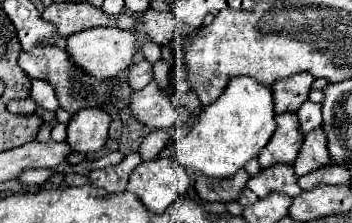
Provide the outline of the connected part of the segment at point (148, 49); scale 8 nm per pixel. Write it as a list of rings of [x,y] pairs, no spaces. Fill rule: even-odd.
[[[143,42],[139,46],[139,50],[145,56],[145,60],[149,60],[149,62],[157,62],[161,58],[161,46],[155,42]]]

